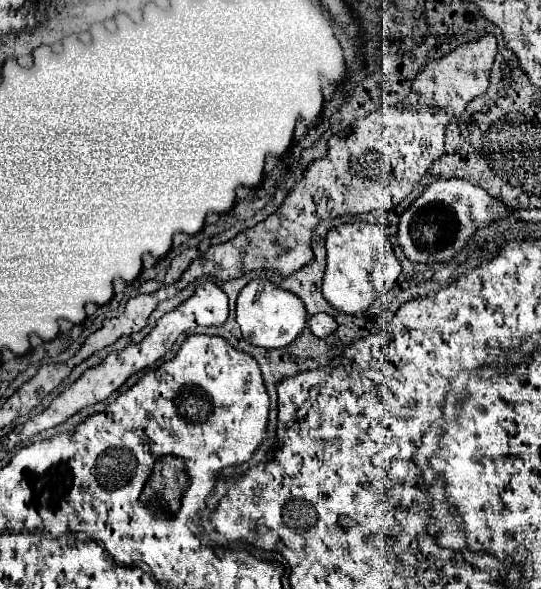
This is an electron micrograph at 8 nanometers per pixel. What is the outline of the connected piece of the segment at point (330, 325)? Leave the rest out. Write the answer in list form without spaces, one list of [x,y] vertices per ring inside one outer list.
[[[315,313],[315,315],[311,315],[309,321],[307,321],[307,325],[313,331],[313,335],[317,335],[317,337],[331,335],[337,329],[335,317],[329,315],[329,313]]]

